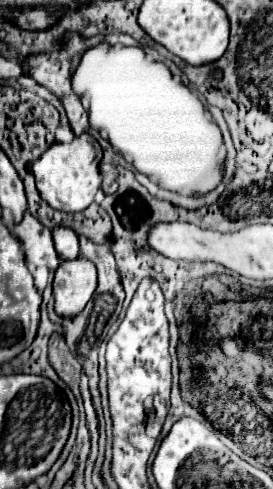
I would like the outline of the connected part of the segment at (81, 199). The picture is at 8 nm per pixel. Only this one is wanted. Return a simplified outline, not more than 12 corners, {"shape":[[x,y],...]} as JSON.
{"shape":[[90,134],[52,144],[32,166],[40,196],[62,212],[98,192],[102,148]]}

